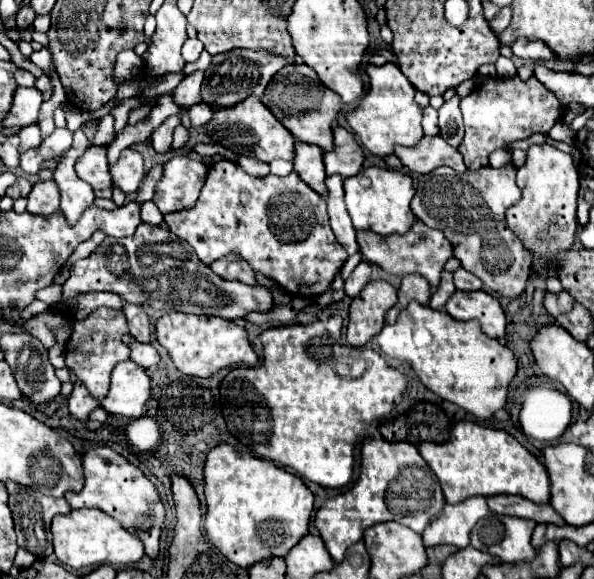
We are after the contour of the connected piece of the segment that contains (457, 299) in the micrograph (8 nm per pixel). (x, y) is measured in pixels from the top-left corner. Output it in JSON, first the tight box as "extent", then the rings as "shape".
{"extent":[445,290,505,338],"shape":[[[483,290],[477,292],[455,292],[445,304],[445,310],[455,320],[479,320],[481,330],[489,338],[503,338],[505,336],[505,312],[499,300]]]}

